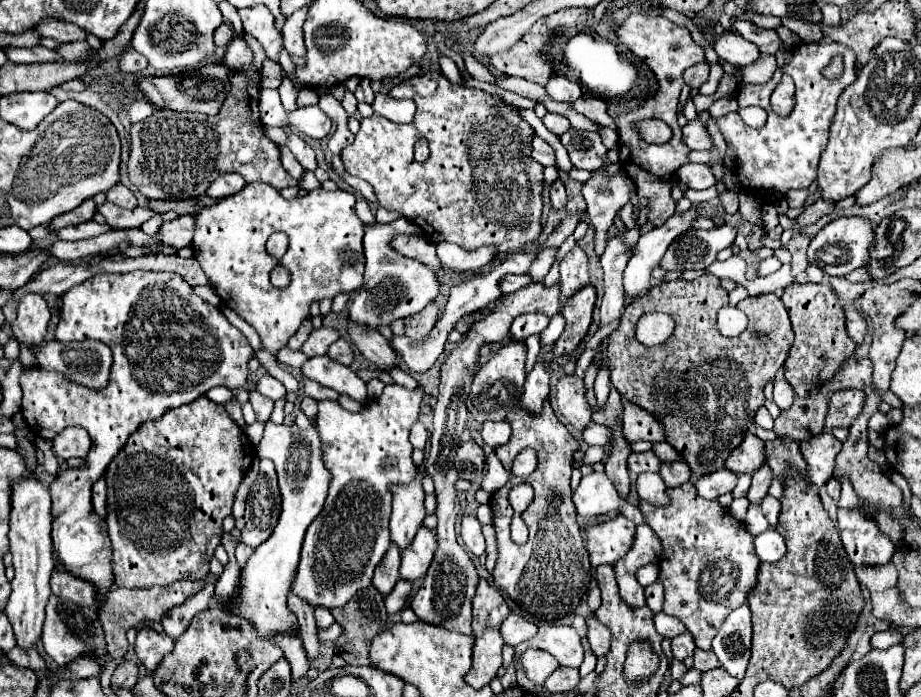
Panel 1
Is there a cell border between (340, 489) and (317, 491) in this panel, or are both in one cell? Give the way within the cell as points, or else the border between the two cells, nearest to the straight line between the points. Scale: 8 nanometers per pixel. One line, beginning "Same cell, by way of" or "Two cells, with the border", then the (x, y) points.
Two cells, with the border (296, 568), (300, 562), (304, 535), (307, 528), (323, 511), (332, 480), (331, 472), (329, 472), (323, 460), (322, 442), (316, 425), (316, 419)

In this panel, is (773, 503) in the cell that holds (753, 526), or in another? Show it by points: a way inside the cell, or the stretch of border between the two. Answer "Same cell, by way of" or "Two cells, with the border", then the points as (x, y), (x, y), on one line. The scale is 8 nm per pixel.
Two cells, with the border (761, 502), (763, 514), (765, 515), (765, 518), (767, 519), (768, 525), (770, 527)

